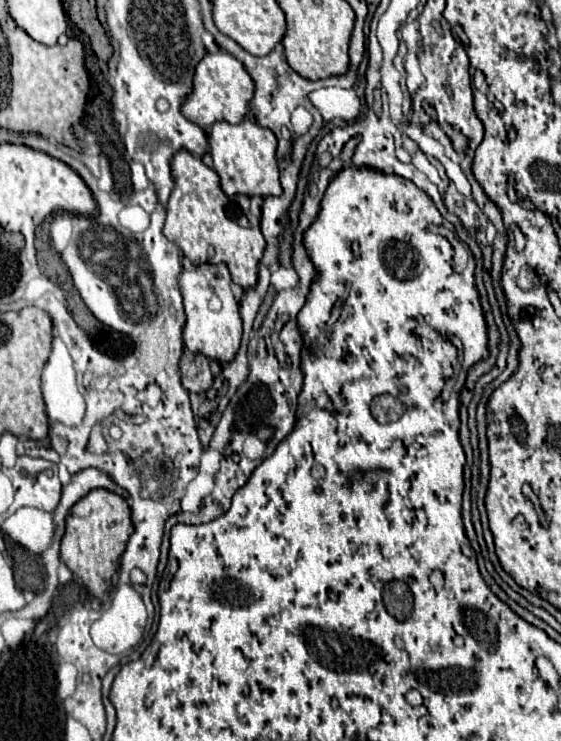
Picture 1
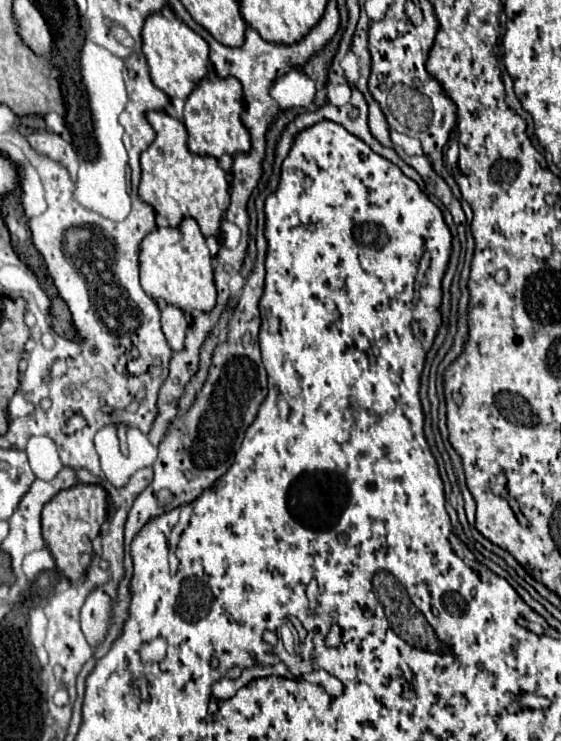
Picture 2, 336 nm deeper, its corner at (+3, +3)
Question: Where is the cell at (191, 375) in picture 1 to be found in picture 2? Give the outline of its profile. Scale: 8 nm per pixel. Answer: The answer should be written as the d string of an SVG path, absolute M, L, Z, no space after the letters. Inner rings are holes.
M160 303L160 319L162 319L162 333L166 335L168 345L172 351L180 351L184 347L184 337L188 329L188 321L184 313L168 303Z

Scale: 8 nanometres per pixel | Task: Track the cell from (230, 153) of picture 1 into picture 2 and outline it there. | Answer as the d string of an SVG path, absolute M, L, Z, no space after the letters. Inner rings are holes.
M208 75L204 77L184 105L184 125L188 131L188 149L196 155L236 155L250 149L248 129L244 129L240 121L242 113L242 85L236 77L218 77Z

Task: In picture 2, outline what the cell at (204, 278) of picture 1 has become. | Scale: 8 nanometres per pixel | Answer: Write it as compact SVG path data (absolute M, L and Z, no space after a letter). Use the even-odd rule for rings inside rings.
M184 217L178 227L156 227L138 245L140 283L156 301L168 301L188 313L210 311L216 305L214 269L204 235L192 217Z

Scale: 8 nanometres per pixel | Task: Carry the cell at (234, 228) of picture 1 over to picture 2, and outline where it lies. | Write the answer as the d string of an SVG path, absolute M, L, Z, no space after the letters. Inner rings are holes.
M148 111L148 123L152 125L156 139L140 155L142 179L140 179L140 197L154 207L156 213L168 219L170 227L176 227L184 217L192 217L204 237L218 235L220 221L228 209L228 179L226 173L218 167L218 161L210 155L194 155L186 145L184 123L166 111Z

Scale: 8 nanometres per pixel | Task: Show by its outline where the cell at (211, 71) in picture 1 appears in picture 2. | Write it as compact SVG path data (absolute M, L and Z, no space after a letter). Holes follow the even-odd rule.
M162 13L148 15L142 27L142 53L154 85L168 97L186 99L192 85L196 85L200 77L208 75L208 45L180 19L166 19Z

